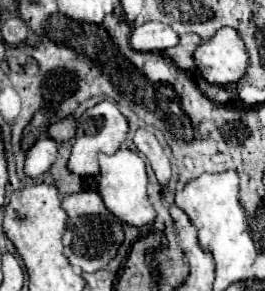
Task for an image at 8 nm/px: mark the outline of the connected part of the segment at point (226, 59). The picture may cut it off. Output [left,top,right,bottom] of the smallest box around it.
[193,27,249,85]

